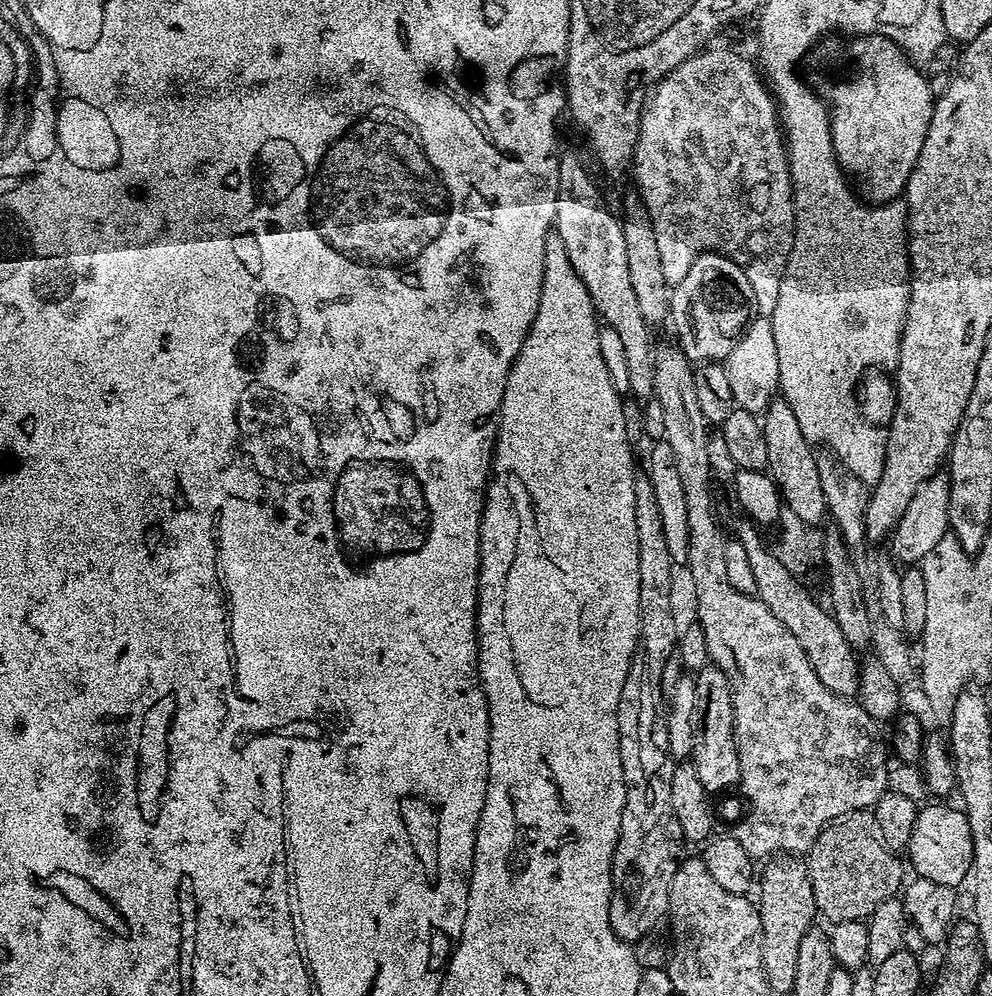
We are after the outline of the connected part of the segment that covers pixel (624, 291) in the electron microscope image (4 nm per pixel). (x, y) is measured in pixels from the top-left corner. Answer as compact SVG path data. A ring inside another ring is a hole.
M563 153L558 166L558 194L556 195L556 219L554 234L562 238L566 246L566 254L570 257L570 266L574 266L574 274L582 278L586 290L590 294L593 306L596 307L597 317L607 327L617 332L618 339L624 347L630 373L630 393L641 402L647 402L654 396L654 339L646 318L642 318L642 310L638 310L638 298L630 286L630 269L626 262L626 238L622 238L622 226L617 213L609 208L609 201L600 193L596 180L584 169L584 164L574 153Z

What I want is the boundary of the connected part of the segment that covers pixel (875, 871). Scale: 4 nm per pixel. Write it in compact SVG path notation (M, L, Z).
M875 811L851 812L833 820L821 830L814 846L806 853L817 913L832 924L867 921L881 902L901 891L905 865L902 860L900 865L900 860L882 842Z

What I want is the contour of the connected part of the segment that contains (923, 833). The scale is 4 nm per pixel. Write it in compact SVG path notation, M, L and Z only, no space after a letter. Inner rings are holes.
M932 802L936 804L928 804L919 809L916 813L916 821L914 822L914 834L910 834L910 842L906 849L906 860L910 865L912 863L913 873L922 878L930 878L930 882L942 882L942 886L950 886L954 889L961 887L960 883L965 879L969 879L972 871L972 855L974 854L974 842L972 841L972 831L970 830L970 822L966 818L966 814L959 808L951 808L950 805L944 804L948 802Z

